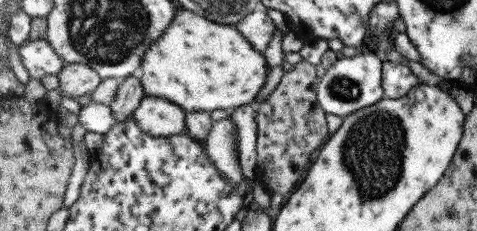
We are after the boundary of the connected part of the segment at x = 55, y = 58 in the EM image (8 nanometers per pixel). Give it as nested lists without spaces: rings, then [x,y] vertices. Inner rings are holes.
[[[46,38],[29,40],[19,48],[18,54],[30,78],[34,79],[42,80],[46,75],[59,75],[66,65]]]

